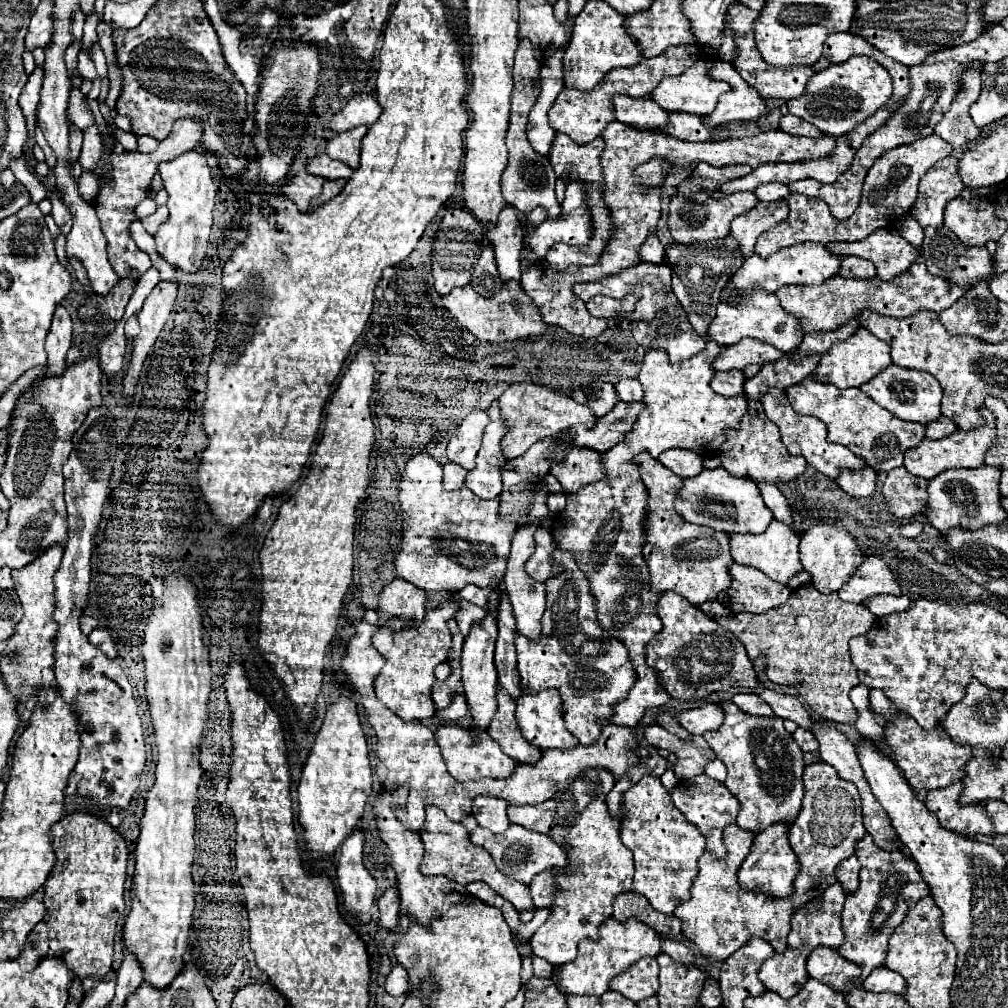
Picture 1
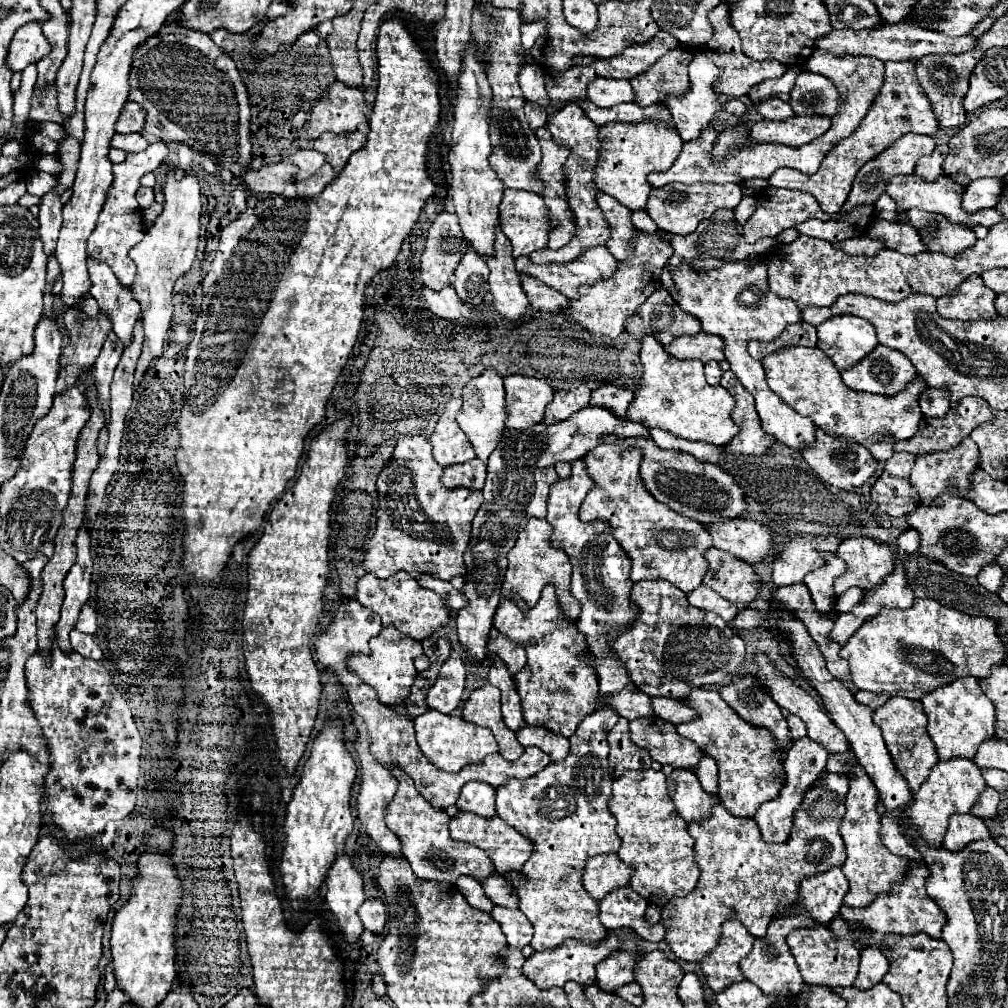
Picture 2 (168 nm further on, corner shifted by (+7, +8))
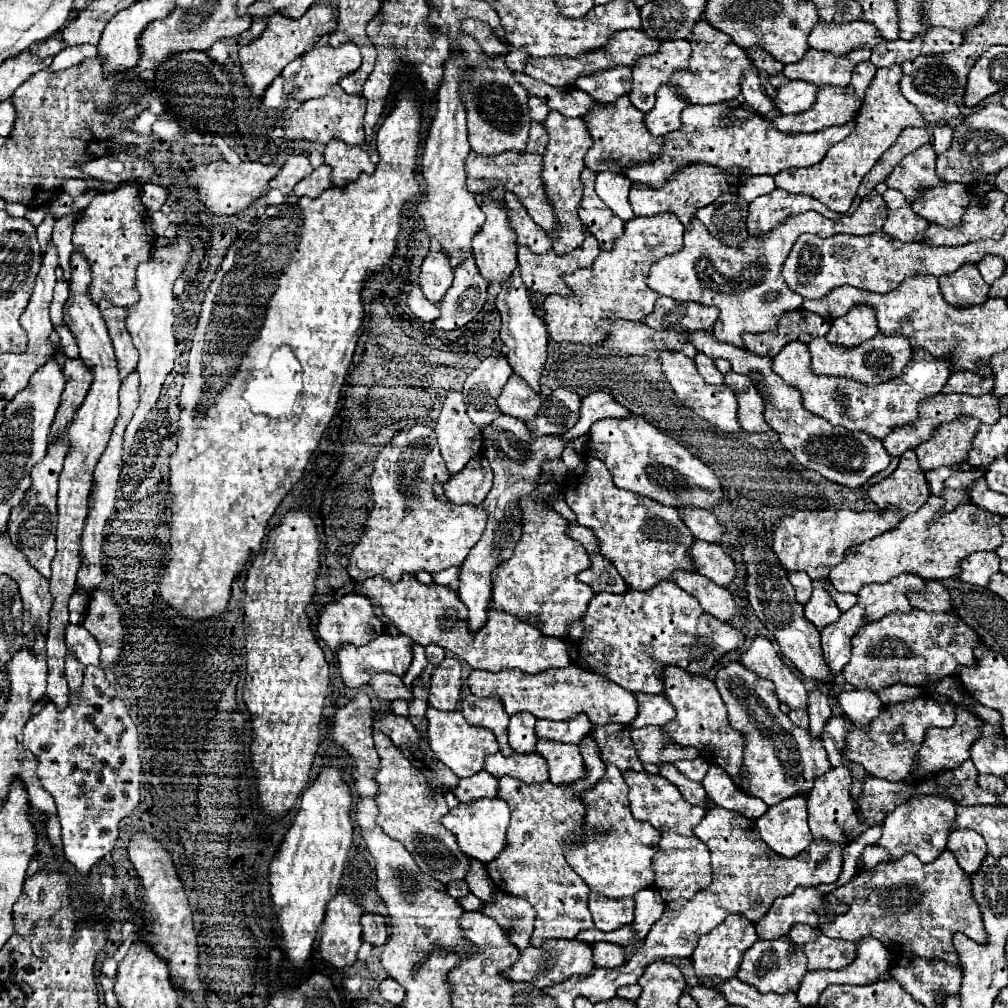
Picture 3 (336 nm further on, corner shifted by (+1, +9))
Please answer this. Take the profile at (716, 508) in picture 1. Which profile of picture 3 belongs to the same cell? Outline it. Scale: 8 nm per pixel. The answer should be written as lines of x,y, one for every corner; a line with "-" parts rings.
642,416
624,420
606,418
592,424
586,454
604,460
618,488
648,496
666,506
712,510
728,500
728,494
724,494
724,488
720,486
720,478
704,462
674,438
658,432
658,428
648,424

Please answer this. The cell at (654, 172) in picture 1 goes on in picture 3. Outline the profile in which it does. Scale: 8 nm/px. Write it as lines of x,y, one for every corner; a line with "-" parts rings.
628,96
618,98
614,104
602,104
600,110
592,110
592,114
588,114
588,118
584,118
584,120
594,138
594,144
588,150
584,162
590,170
594,170
598,174
600,172
624,174
628,170
628,166
656,160
664,148
664,136
650,134
650,130
646,128
646,122
644,122
644,112
638,110
628,100

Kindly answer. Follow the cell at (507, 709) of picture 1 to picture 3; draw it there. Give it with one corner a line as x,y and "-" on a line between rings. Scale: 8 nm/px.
474,694
464,696
460,702
460,712
472,726
488,728
496,734
500,744
500,752
504,756
514,754
508,744
508,720
510,716
504,712
504,704
500,698
478,698

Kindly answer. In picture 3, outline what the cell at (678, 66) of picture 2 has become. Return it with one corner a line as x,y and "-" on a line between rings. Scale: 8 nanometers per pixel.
666,40
660,44
658,54
642,56
632,70
630,102
642,112
650,112
656,100
656,90
666,84
674,72
688,68
690,54
692,46
688,40

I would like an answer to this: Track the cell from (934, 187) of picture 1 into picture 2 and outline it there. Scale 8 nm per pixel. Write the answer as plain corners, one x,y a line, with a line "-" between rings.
936,145
936,149
930,155
924,155
916,163
916,173
928,181
938,179
942,173
942,161
946,159
948,145

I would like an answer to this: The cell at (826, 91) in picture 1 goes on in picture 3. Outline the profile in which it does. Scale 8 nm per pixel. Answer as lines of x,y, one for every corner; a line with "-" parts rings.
792,80
792,82
778,88
778,96
774,102
782,114
804,112
804,110
810,110
814,106
818,90
820,88
812,82

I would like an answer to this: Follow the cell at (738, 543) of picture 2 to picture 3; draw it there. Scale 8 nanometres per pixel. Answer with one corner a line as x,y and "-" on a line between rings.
680,508
680,514
684,522
688,524
690,532
698,540
706,542
720,542
726,534
726,526
720,524
720,520
708,512
708,510
692,510
692,508

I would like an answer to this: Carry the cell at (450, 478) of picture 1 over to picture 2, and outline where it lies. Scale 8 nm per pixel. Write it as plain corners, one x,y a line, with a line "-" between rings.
480,459
466,461
462,465
450,465
444,469
442,483
448,489
454,487
466,487
466,489
482,489
486,479
486,465

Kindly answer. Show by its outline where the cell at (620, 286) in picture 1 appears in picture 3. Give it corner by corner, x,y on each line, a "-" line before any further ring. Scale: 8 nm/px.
588,234
580,250
570,254
534,254
534,252
518,252
518,264
522,272
522,280
528,290
538,290
542,294
560,294
568,296
570,290
562,282
560,276
572,274
580,268
592,268
592,262
600,254
598,240

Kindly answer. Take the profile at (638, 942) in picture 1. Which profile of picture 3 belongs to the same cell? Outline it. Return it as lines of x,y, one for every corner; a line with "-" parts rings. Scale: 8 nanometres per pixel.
556,940
556,942
548,942
548,946
544,948
526,948
520,956
520,960
508,968
504,972
504,976
508,976
514,982
530,982
536,988
546,988
546,986
554,986
566,978
570,978
572,974
590,974
594,970
594,962
592,962
592,944
588,942
580,942
580,940
572,940
572,942
564,942
564,940

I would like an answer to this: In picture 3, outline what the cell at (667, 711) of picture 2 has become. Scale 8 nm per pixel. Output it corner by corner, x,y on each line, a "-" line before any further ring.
636,694
638,696
638,716
636,722
632,722
632,728
640,726
664,726
676,718
674,706
668,702
666,696
662,694

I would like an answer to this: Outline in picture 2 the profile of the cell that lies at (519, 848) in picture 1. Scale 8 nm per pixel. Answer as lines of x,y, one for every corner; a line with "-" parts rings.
458,811
450,819
448,827
450,827
450,835
454,841
464,841
464,843
470,843
470,845
482,849
488,855
488,859
492,861
496,873
500,873
500,875
518,871
526,863
526,859
532,855
532,843
524,835
520,835
514,827
508,827
508,823
504,819
500,819
498,815
494,815
492,819
482,819
480,815

